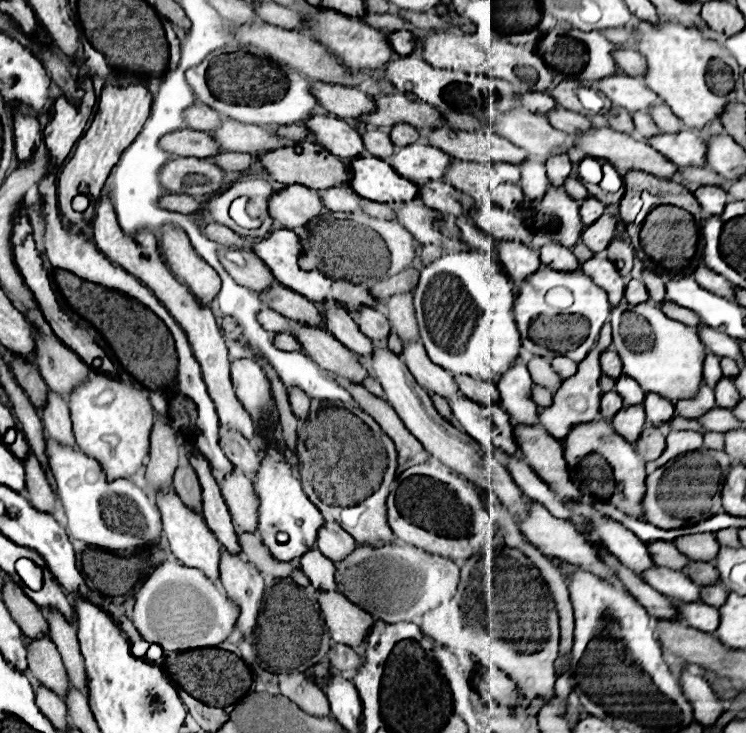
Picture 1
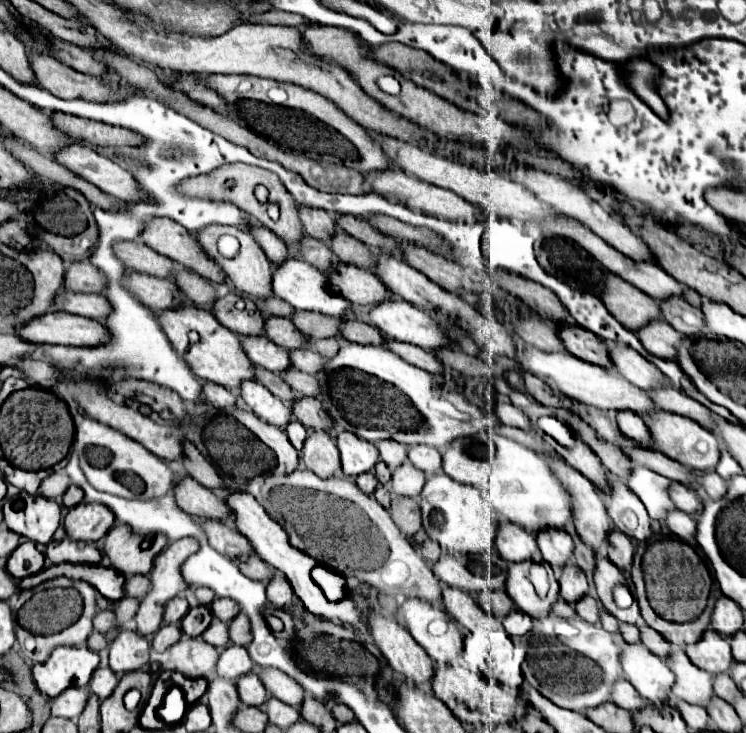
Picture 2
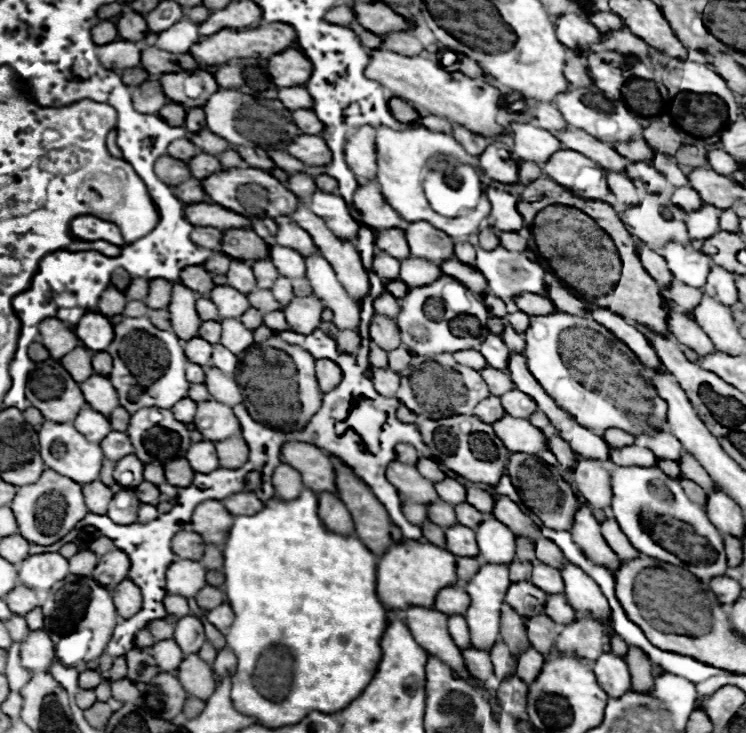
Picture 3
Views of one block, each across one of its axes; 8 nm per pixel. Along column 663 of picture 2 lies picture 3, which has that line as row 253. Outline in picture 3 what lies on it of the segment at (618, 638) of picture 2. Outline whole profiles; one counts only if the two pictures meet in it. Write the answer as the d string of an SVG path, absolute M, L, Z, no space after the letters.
M668 242L668 246L664 246L660 254L676 280L692 288L702 288L706 284L706 276L710 272L710 258L696 250L692 244L684 246L680 242Z

